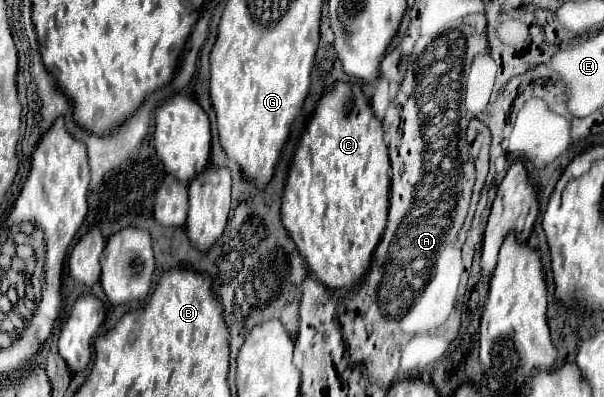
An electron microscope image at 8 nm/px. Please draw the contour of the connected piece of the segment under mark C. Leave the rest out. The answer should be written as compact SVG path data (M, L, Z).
M336 82L334 88L320 98L314 116L300 138L300 148L296 150L288 172L284 186L284 226L298 246L300 256L306 260L310 272L332 290L350 290L364 278L386 228L390 160L382 134L382 122L374 118L370 102L364 98L360 86L354 86L352 90L350 84Z

